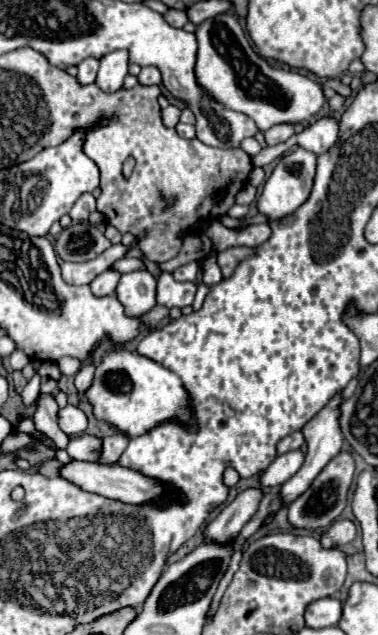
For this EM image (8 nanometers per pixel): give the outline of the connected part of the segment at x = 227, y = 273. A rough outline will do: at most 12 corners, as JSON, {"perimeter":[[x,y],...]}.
{"perimeter":[[230,247],[218,253],[222,277],[234,275],[240,261],[252,257],[256,247]]}

